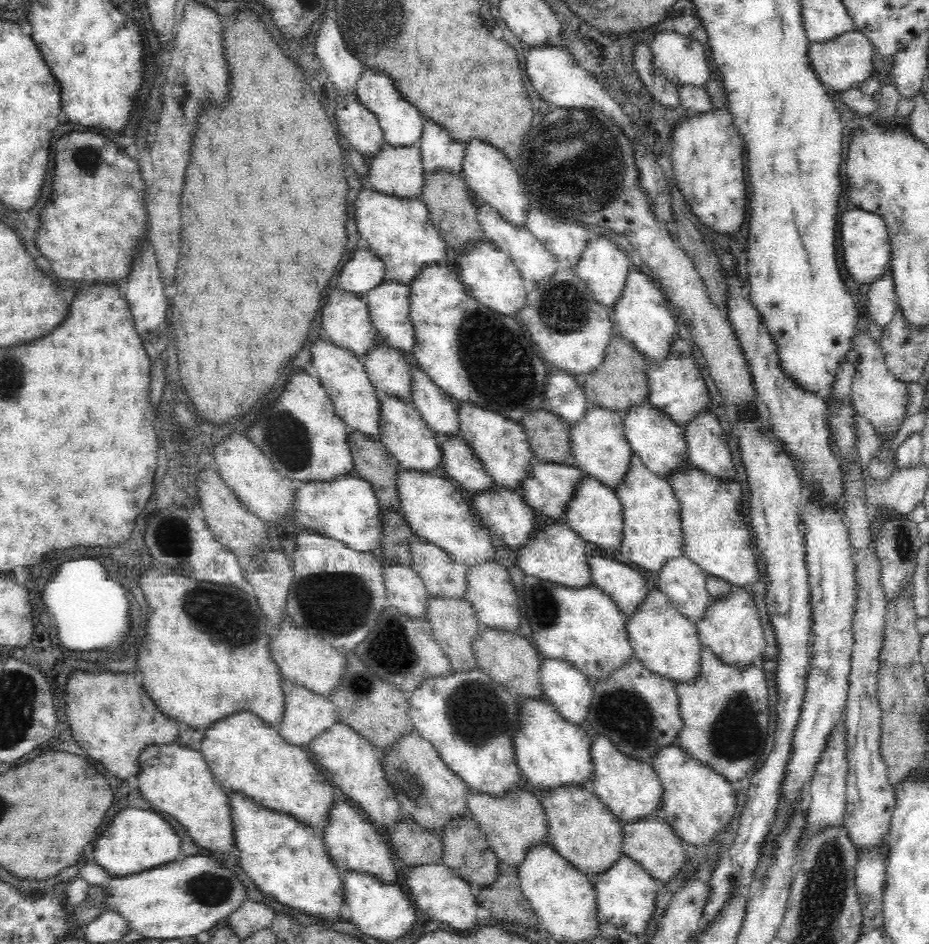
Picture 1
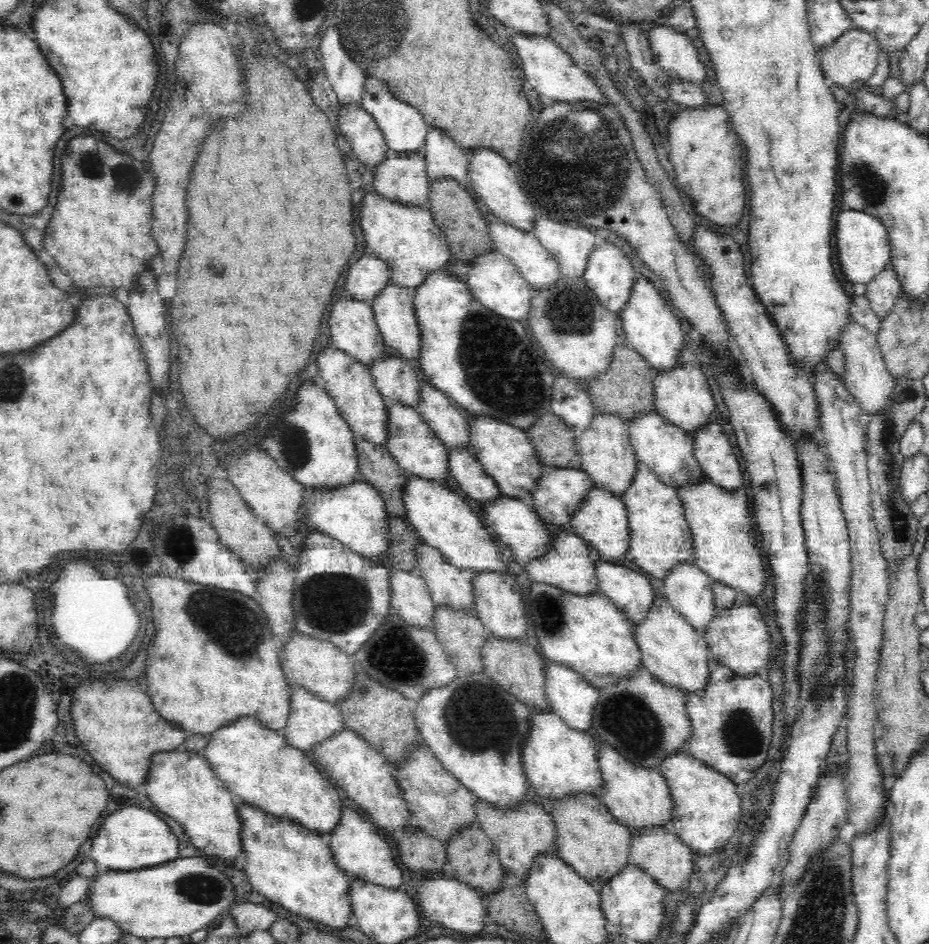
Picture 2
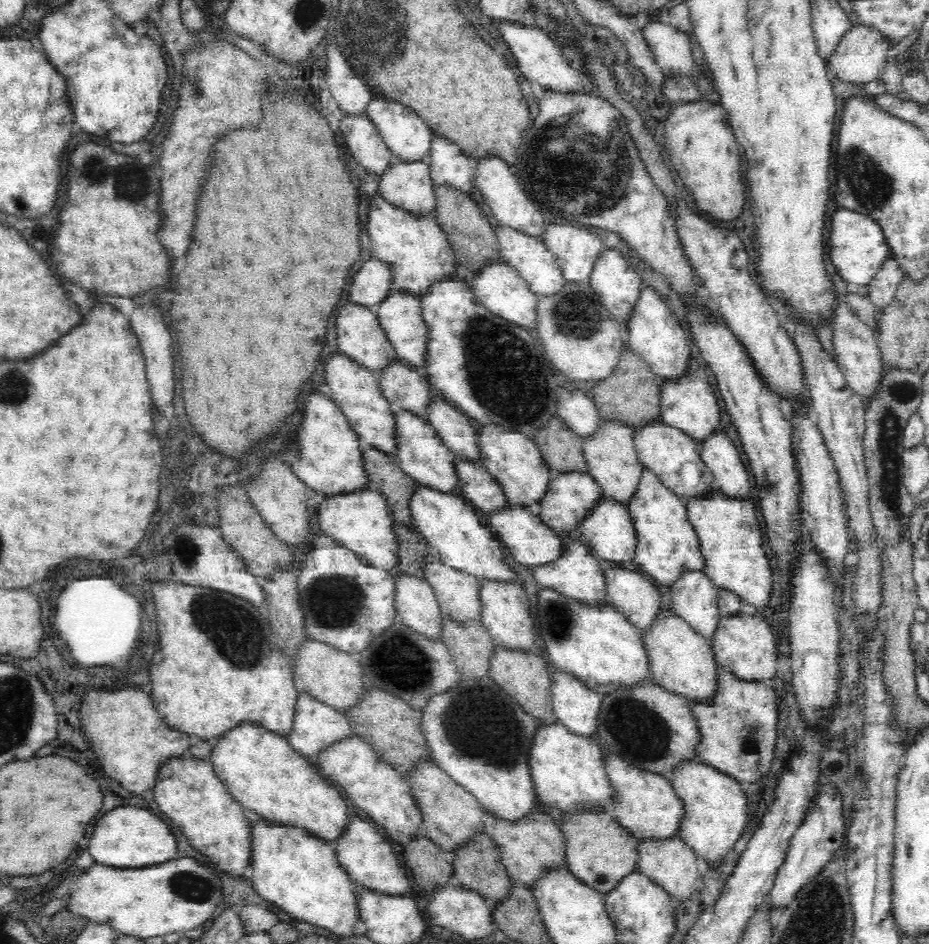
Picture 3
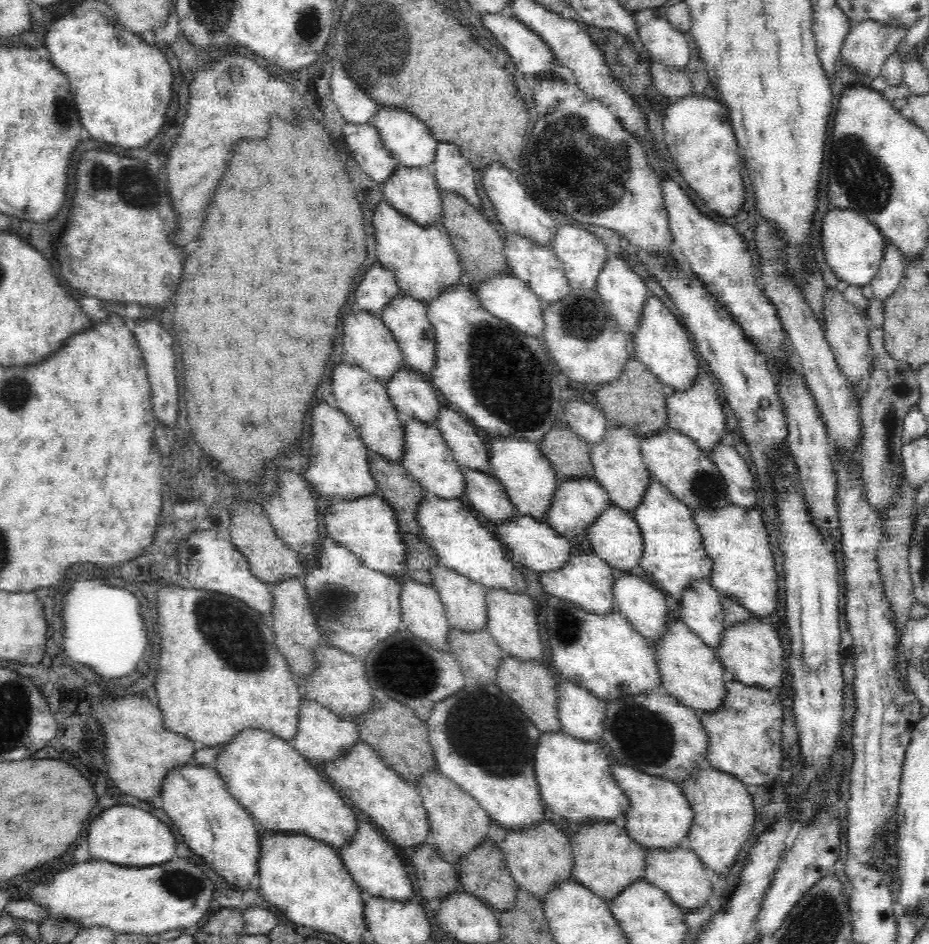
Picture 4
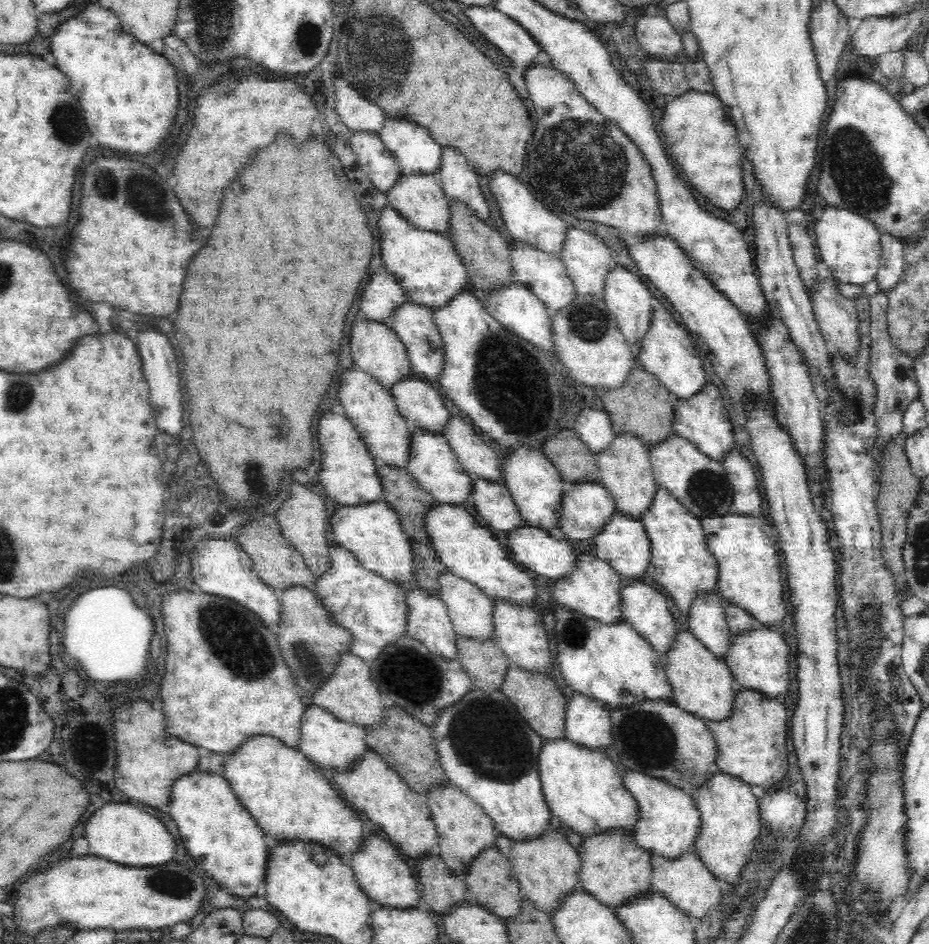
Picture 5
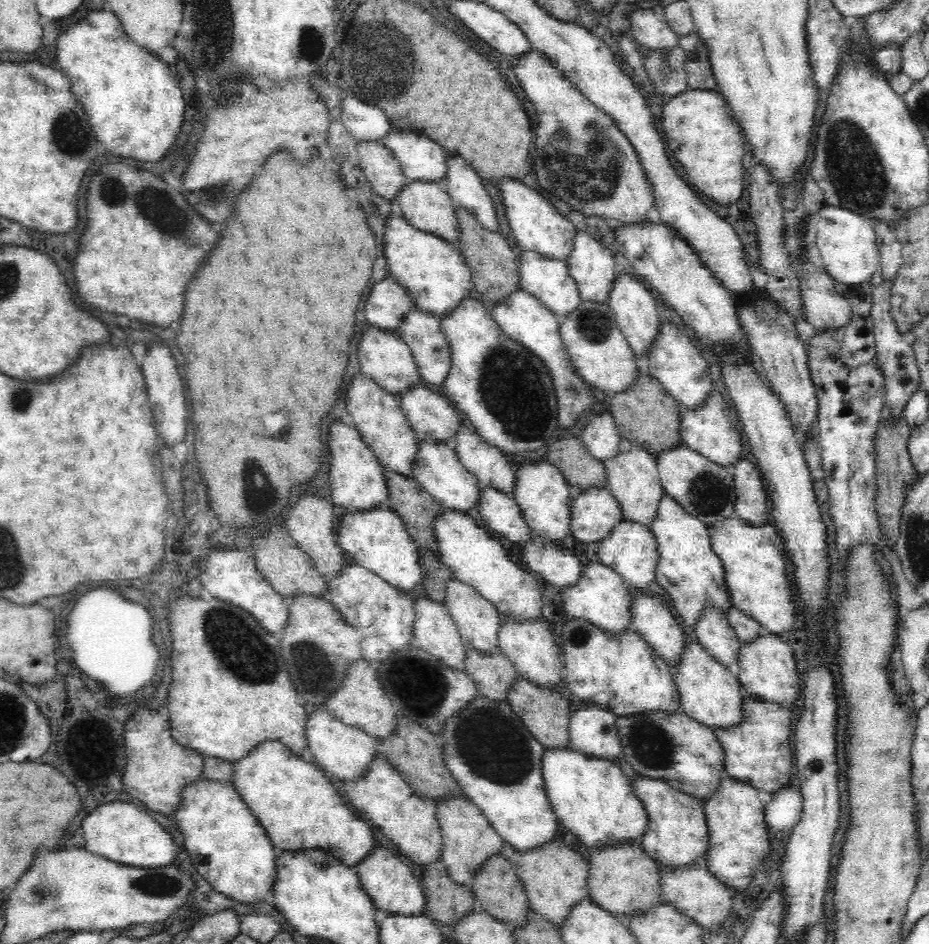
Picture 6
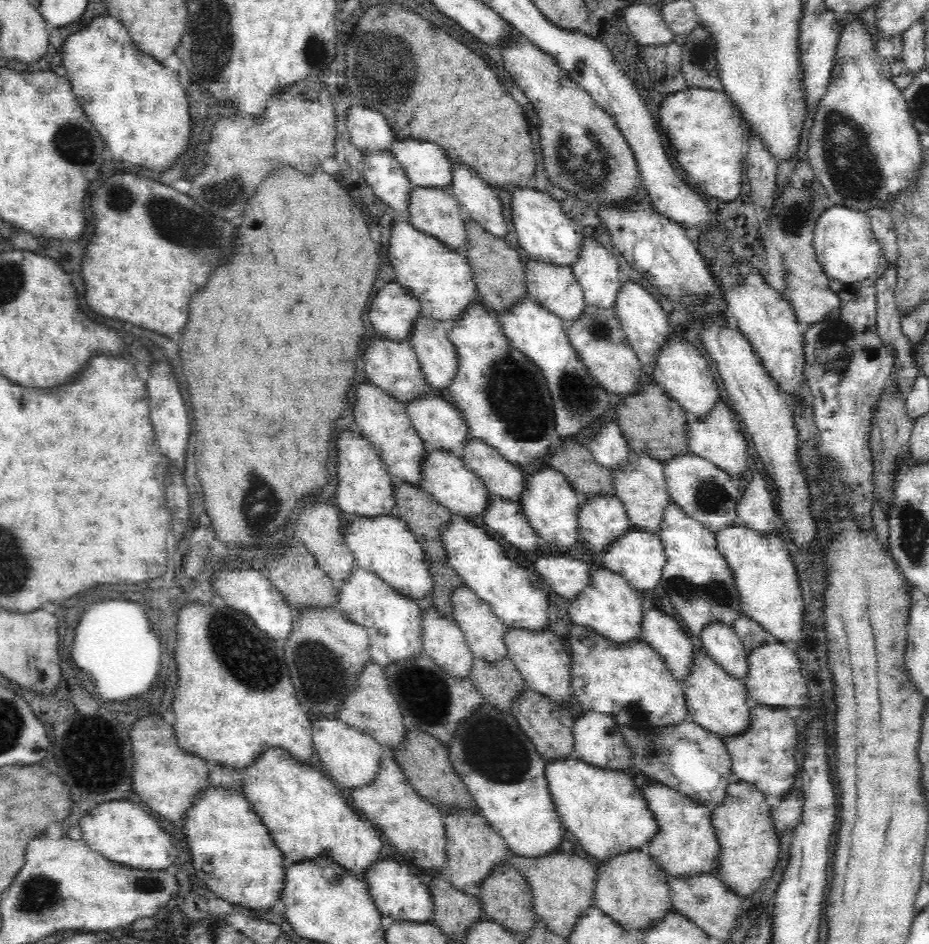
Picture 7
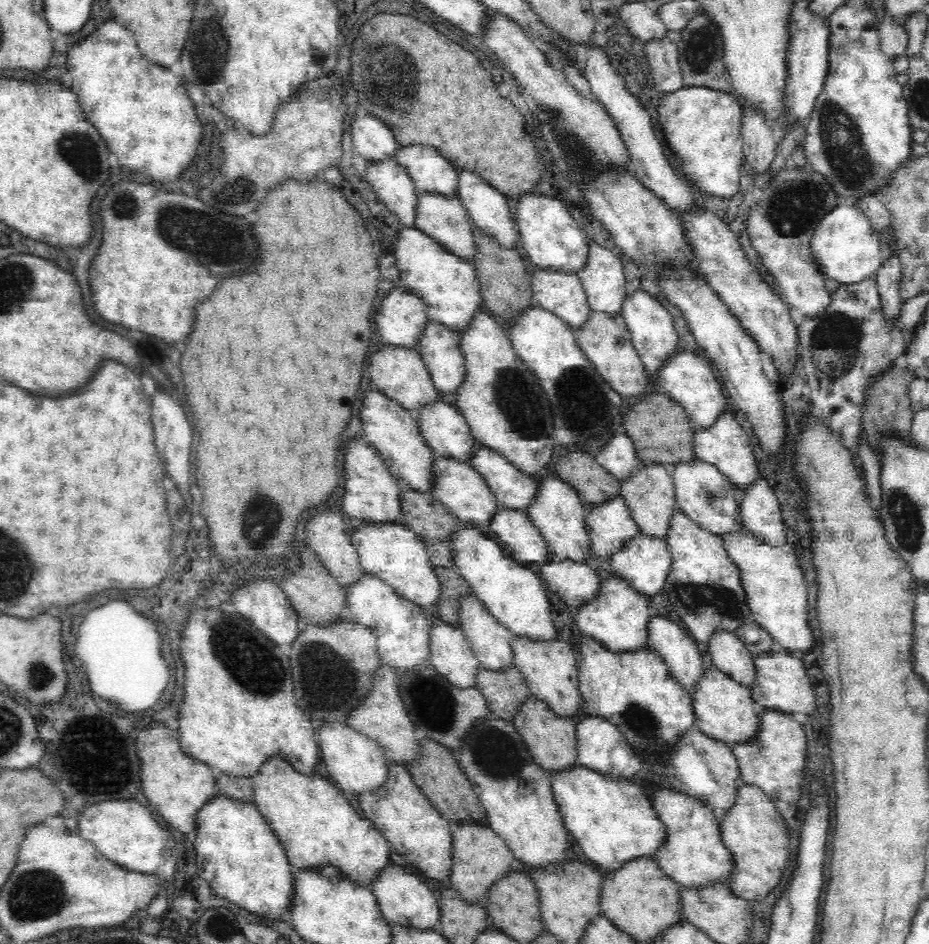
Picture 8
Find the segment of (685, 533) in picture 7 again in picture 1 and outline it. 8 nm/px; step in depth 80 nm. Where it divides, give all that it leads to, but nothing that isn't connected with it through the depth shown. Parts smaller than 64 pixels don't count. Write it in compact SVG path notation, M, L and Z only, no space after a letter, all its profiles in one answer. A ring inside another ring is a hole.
M633 452L627 472L613 489L622 505L623 525L619 552L624 561L638 564L647 571L658 572L666 559L682 555L680 504L667 479L651 472Z

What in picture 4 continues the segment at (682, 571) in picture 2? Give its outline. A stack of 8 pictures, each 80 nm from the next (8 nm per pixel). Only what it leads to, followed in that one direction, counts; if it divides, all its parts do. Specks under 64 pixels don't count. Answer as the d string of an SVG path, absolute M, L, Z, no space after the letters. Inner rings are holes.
M690 580L677 600L683 621L712 648L716 648L725 626L720 595L709 580Z

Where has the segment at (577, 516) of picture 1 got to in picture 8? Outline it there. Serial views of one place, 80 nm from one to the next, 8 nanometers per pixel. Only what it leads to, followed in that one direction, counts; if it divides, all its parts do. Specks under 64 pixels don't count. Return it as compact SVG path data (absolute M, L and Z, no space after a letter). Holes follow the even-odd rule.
M636 533L610 555L610 568L617 577L622 577L628 584L644 596L652 597L660 594L666 582L666 574L670 570L671 554L668 552L663 538L650 536L646 533Z

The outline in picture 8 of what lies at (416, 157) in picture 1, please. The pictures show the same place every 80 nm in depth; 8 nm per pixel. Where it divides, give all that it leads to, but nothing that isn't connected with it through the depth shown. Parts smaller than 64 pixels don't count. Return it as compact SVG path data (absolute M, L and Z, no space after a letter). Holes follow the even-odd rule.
M436 191L417 193L414 226L426 233L426 236L434 238L448 252L464 257L466 260L471 260L476 245L471 234L469 221L466 209L461 205L460 199L456 194L444 195L436 193Z

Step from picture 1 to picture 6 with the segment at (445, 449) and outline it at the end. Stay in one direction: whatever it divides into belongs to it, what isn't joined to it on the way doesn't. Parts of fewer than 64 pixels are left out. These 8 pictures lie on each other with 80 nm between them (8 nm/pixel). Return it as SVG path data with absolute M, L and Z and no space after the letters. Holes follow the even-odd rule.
M480 484L480 489L478 512L490 530L504 534L512 542L532 537L522 511L509 494L490 485Z

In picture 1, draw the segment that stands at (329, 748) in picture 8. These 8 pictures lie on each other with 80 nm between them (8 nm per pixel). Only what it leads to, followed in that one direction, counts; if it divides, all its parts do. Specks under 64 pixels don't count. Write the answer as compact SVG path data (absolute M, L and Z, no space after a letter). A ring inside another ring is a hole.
M282 678L281 687L284 695L283 716L276 729L280 736L290 744L305 747L318 733L330 728L338 721L336 707L328 697L315 693L302 685L297 685L288 679Z

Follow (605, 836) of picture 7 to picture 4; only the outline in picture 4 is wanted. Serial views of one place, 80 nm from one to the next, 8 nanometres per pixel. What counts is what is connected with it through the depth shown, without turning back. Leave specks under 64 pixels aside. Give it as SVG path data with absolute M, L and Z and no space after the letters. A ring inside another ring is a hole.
M561 728L541 732L533 764L541 802L556 814L562 824L620 821L627 807L627 798L610 774L611 763L594 741L580 740Z

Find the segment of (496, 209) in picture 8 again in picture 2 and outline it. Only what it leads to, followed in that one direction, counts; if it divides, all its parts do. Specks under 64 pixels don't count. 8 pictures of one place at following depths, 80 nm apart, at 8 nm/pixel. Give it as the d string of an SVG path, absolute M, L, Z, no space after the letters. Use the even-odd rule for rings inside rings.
M430 125L423 140L425 169L429 179L454 177L462 186L467 182L469 152L456 144L448 133Z

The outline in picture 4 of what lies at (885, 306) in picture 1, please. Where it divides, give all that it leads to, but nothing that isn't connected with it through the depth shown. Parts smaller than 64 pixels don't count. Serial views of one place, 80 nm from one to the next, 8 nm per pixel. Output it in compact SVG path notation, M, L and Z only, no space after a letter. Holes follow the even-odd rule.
M888 245L884 250L879 270L870 283L873 292L871 299L885 302L900 284L904 271L905 260L901 257L896 247Z

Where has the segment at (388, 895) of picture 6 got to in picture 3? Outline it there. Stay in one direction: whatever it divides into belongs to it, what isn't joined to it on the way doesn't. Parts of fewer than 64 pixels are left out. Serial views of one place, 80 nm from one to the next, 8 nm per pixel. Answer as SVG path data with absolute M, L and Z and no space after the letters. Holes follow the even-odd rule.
M348 813L347 823L334 841L338 864L354 884L386 895L398 896L409 892L410 881L400 867L394 848L376 831L372 821L364 821L356 814Z

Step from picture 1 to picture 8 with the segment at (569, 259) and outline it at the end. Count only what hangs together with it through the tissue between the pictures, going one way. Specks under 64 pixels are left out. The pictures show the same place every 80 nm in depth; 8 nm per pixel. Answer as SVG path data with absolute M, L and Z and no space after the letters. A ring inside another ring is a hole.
M594 241L587 245L587 257L575 272L583 286L589 307L619 318L619 308L626 296L622 260L615 251Z

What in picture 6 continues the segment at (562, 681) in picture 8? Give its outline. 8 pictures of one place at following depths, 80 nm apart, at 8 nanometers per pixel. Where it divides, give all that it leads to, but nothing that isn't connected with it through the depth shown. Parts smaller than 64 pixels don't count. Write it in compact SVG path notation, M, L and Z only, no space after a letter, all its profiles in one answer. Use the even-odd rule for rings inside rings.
M503 612L499 613L499 620L501 624L497 630L497 646L514 663L517 674L544 687L556 688L563 679L562 660L560 647L548 630L548 617L512 617Z

